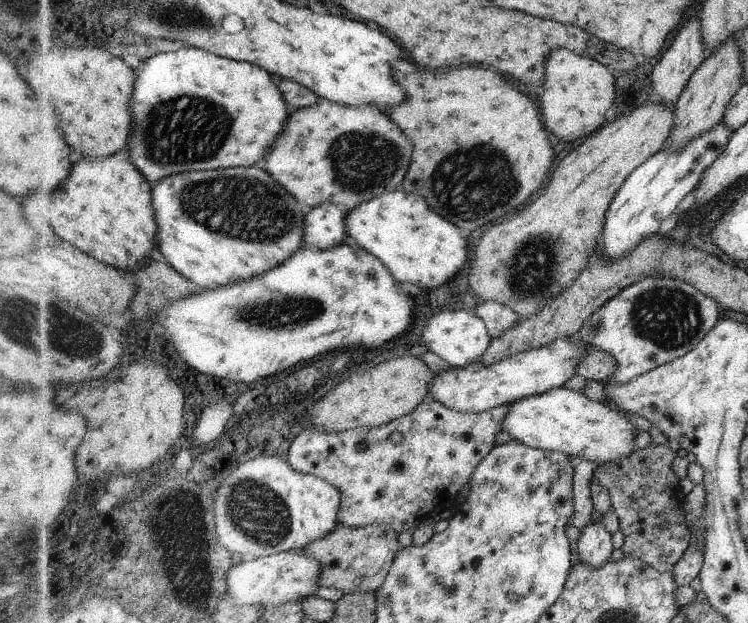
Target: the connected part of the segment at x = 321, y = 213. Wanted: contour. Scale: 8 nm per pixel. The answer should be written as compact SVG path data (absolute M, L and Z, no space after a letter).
M334 203L311 209L305 218L304 245L324 250L349 241L347 214L347 210Z

